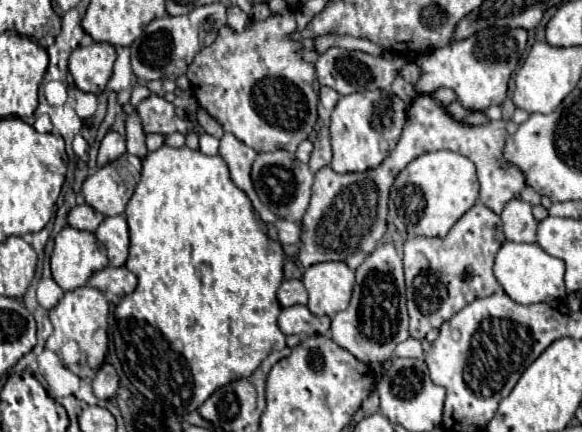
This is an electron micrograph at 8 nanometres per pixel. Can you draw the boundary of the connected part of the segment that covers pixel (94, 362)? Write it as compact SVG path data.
M79 287L73 291L67 291L63 295L63 299L49 311L49 319L53 323L53 333L47 339L47 349L59 353L61 345L69 339L77 341L79 349L81 349L81 359L75 365L69 365L69 369L79 375L81 379L93 379L105 359L107 353L107 313L109 313L109 303L105 299L105 295L101 291L97 291L95 287Z

